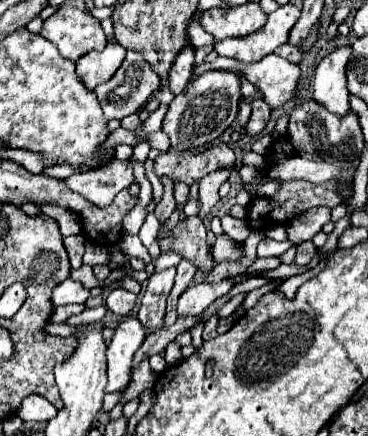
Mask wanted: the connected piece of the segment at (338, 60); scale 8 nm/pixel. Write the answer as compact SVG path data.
M340 46L316 68L314 76L314 98L322 102L334 114L346 114L348 104L348 88L346 88L346 64L352 56L352 46Z

